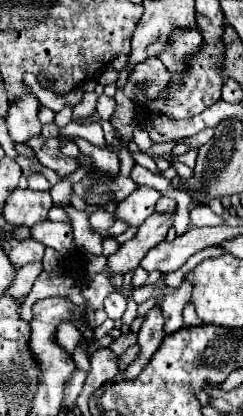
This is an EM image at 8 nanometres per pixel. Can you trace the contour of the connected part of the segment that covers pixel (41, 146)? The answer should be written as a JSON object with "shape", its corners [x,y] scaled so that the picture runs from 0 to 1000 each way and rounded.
{"shape":[[[148,329],[148,334],[123,334],[115,349],[148,363],[148,377],[173,397],[206,401],[214,411],[230,411],[247,425],[263,421],[288,421],[305,411],[329,406],[329,392],[321,382],[296,382],[296,377],[263,377],[239,358],[239,334],[189,334],[189,329]]]}

